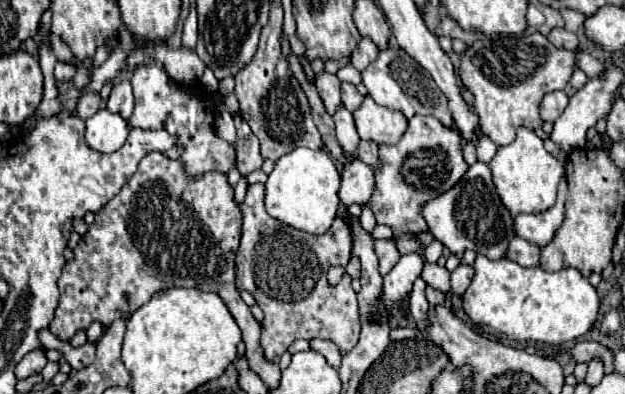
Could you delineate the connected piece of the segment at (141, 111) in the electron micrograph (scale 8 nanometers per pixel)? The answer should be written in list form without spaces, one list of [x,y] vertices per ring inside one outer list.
[[[140,65],[132,73],[134,89],[134,115],[128,121],[128,127],[140,129],[166,129],[176,137],[176,145],[182,147],[178,161],[184,167],[188,177],[200,177],[204,173],[222,173],[226,175],[236,163],[236,149],[232,143],[224,141],[214,129],[216,115],[216,95],[204,87],[180,87],[160,65]]]

